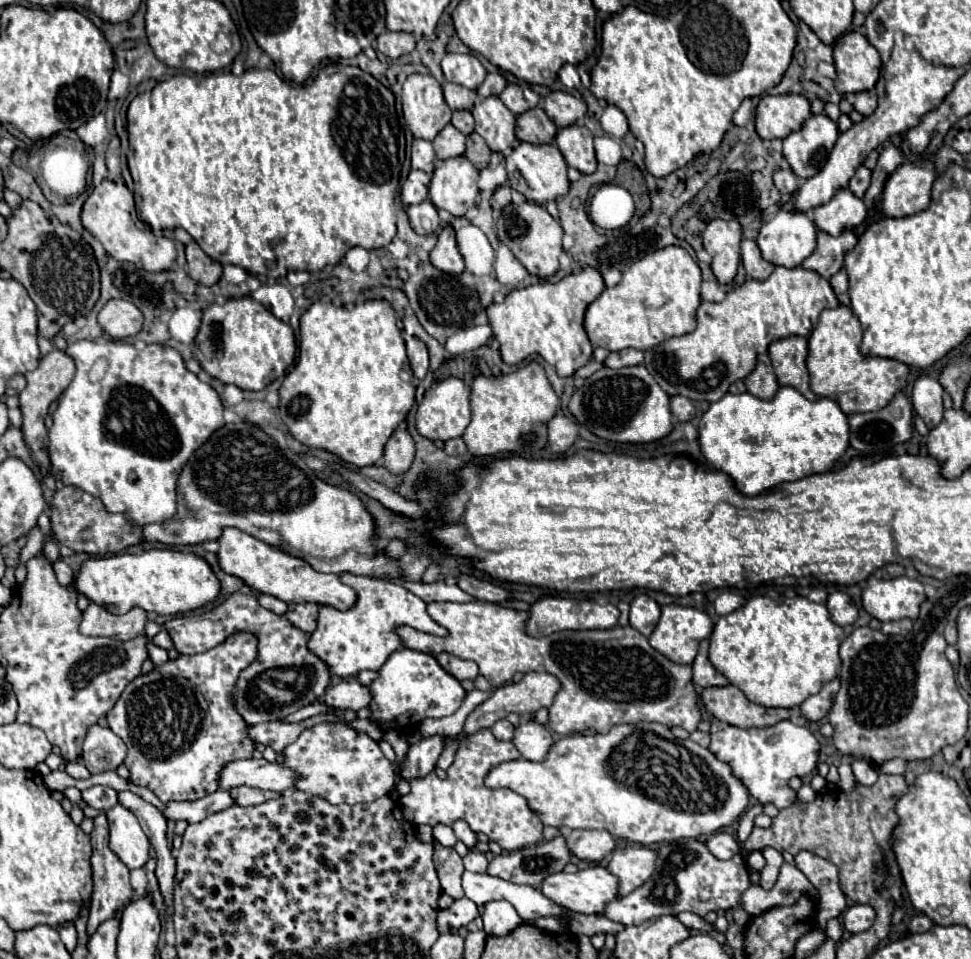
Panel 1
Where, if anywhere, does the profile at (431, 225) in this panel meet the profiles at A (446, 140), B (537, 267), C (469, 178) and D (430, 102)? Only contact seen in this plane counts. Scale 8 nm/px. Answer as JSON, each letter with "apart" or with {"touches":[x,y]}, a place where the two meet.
{"A":"apart","B":"apart","C":{"touches":[432,203]},"D":"apart"}

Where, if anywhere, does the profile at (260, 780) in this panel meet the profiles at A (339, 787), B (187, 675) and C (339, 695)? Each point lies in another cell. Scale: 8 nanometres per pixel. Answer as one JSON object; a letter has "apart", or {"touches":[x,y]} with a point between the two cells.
{"A":{"touches":[289,771]},"B":{"touches":[225,764]},"C":"apart"}

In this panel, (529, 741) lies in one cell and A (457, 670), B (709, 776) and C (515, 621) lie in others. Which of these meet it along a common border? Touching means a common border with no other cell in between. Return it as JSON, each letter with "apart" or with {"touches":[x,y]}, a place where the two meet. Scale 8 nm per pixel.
{"A":"apart","B":{"touches":[541,760]},"C":{"touches":[550,730]}}

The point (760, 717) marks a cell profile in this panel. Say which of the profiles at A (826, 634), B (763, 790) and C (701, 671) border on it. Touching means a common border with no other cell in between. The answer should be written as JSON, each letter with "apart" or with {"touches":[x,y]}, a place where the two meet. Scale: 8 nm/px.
{"A":{"touches":[756,701]},"B":{"touches":[756,726]},"C":{"touches":[717,685]}}

